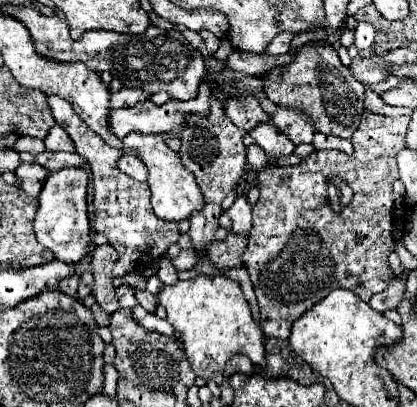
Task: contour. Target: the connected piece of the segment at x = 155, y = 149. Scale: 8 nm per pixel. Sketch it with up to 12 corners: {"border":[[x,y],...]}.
{"border":[[161,137],[123,145],[149,169],[157,217],[181,221],[203,207],[195,175]]}

